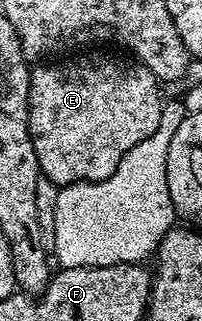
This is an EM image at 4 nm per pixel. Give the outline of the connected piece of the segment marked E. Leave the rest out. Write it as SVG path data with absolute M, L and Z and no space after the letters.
M82 62L78 67L46 65L50 64L35 65L30 72L30 139L34 145L41 177L52 180L60 188L71 186L73 182L99 182L112 176L112 172L116 172L120 160L124 160L126 153L132 148L136 148L136 144L140 144L140 140L148 140L148 136L152 136L152 132L156 132L156 128L160 128L160 116L164 109L162 94L158 91L160 83L157 76L146 66L141 64L129 66L126 62Z

